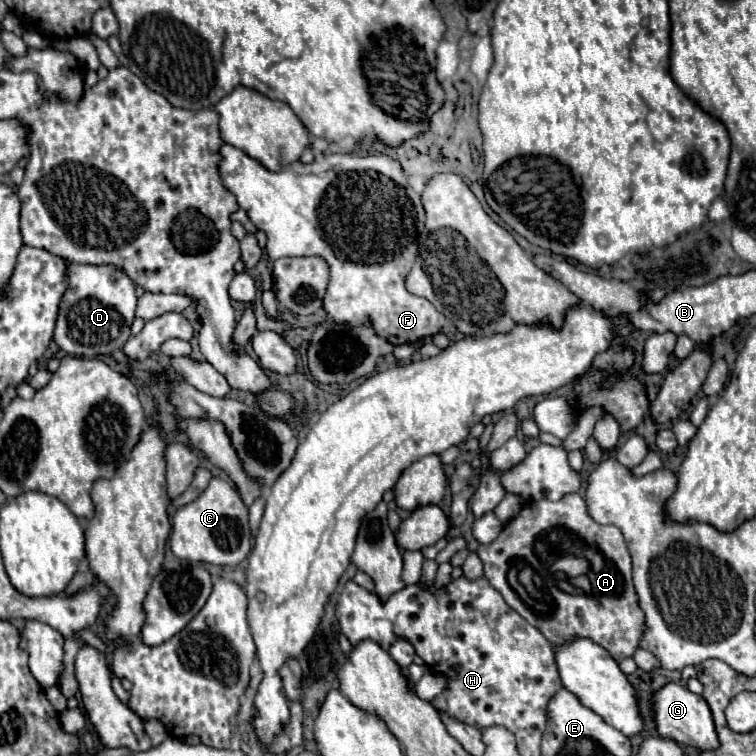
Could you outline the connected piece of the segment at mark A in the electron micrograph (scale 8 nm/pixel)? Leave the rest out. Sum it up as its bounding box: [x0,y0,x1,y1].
[476,494,644,662]

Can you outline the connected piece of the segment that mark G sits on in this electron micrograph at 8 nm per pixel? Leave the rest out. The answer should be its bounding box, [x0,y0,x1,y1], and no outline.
[652,682,718,750]

